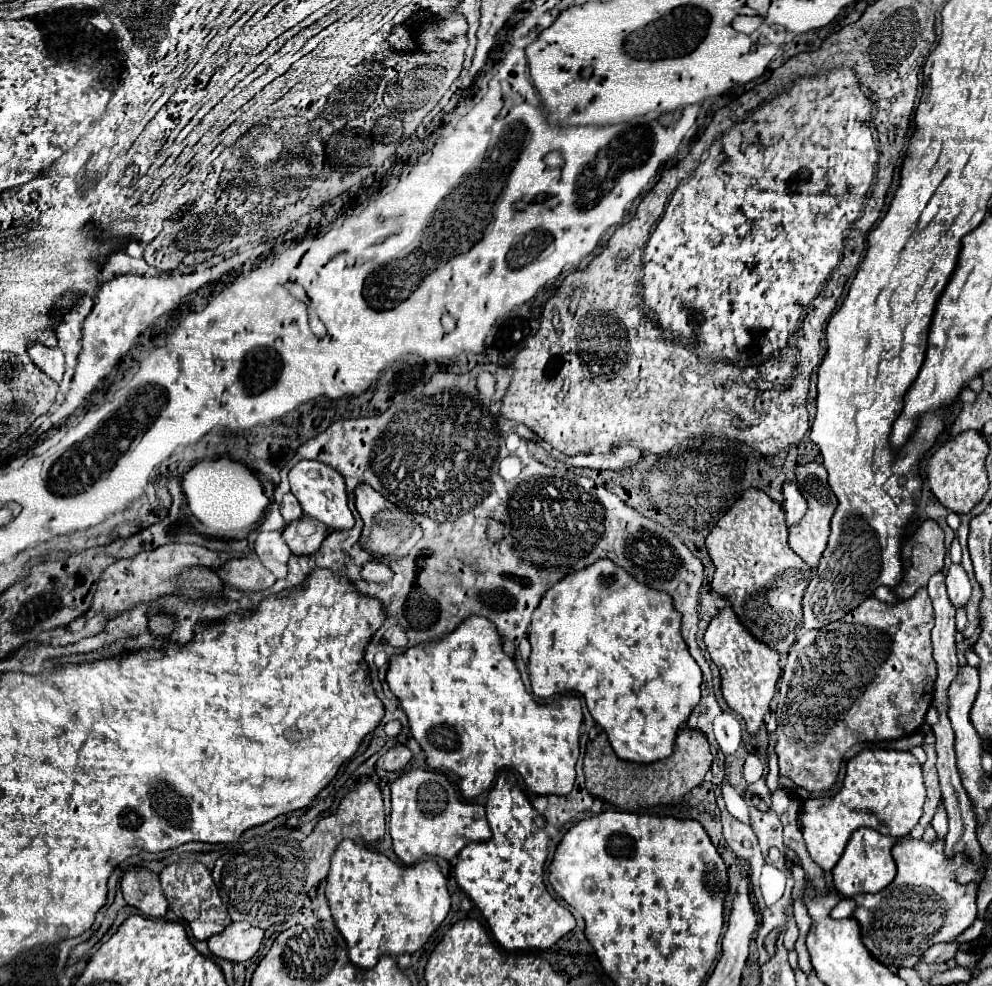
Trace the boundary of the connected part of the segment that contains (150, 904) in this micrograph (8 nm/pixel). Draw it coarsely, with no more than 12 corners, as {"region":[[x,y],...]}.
{"region":[[130,869],[120,881],[128,905],[158,919],[168,911],[160,879]]}

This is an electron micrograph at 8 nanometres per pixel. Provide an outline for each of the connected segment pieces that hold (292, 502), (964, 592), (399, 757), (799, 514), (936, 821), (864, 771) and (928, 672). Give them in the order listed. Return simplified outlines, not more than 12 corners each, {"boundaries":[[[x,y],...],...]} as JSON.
{"boundaries":[[[292,493],[284,497],[280,513],[284,523],[298,521],[302,507]],[[962,563],[950,565],[946,587],[954,607],[966,605],[972,593]],[[406,745],[390,747],[376,765],[386,771],[402,771],[412,759]],[[784,483],[786,525],[794,527],[806,513],[796,483]],[[944,801],[938,803],[932,827],[936,835],[946,835],[948,821]],[[860,751],[842,789],[808,799],[800,829],[832,869],[854,829],[906,837],[922,815],[908,751]],[[926,587],[790,647],[780,775],[916,733],[938,675]]]}

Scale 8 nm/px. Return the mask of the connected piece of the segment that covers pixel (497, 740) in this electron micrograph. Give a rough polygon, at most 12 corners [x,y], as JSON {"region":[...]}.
{"region":[[486,617],[392,655],[426,763],[568,795],[582,709],[538,703]]}

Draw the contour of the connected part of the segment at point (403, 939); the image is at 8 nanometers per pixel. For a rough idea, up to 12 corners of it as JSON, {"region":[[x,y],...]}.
{"region":[[350,839],[326,897],[348,957],[418,951],[450,911],[434,859]]}

